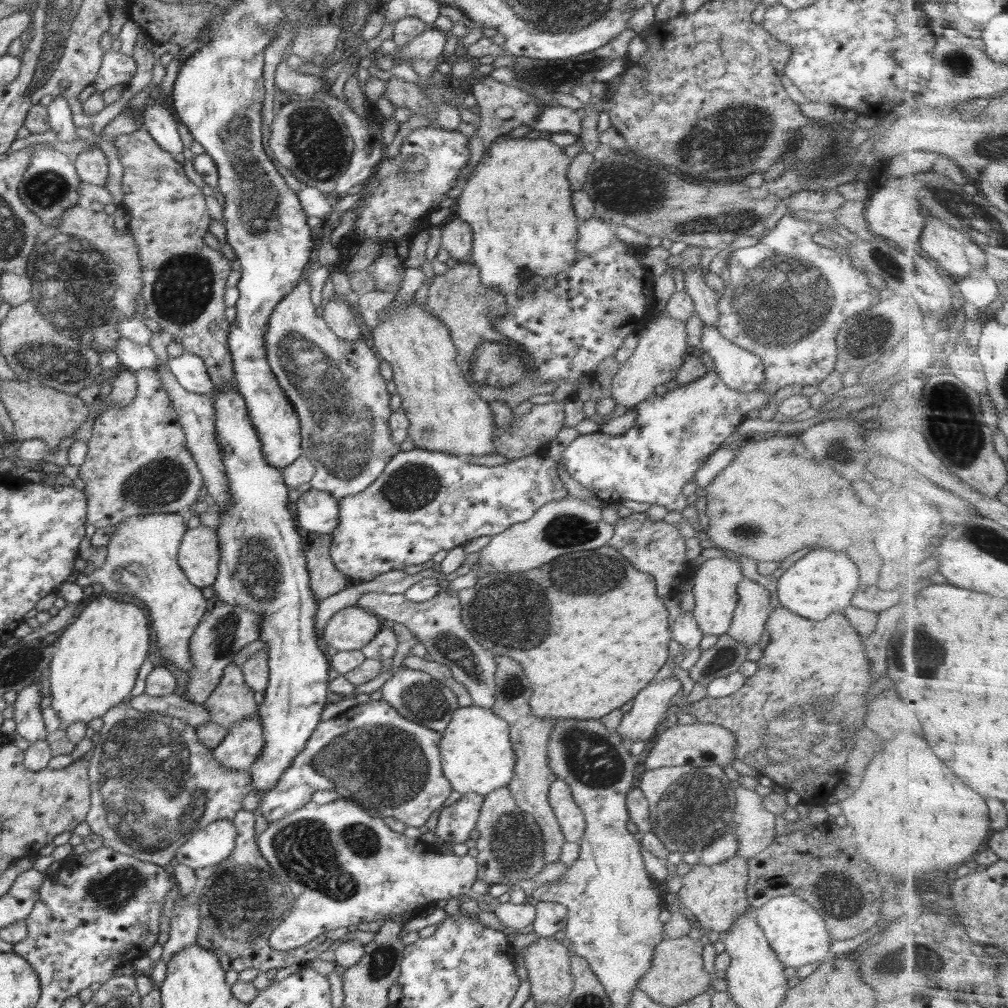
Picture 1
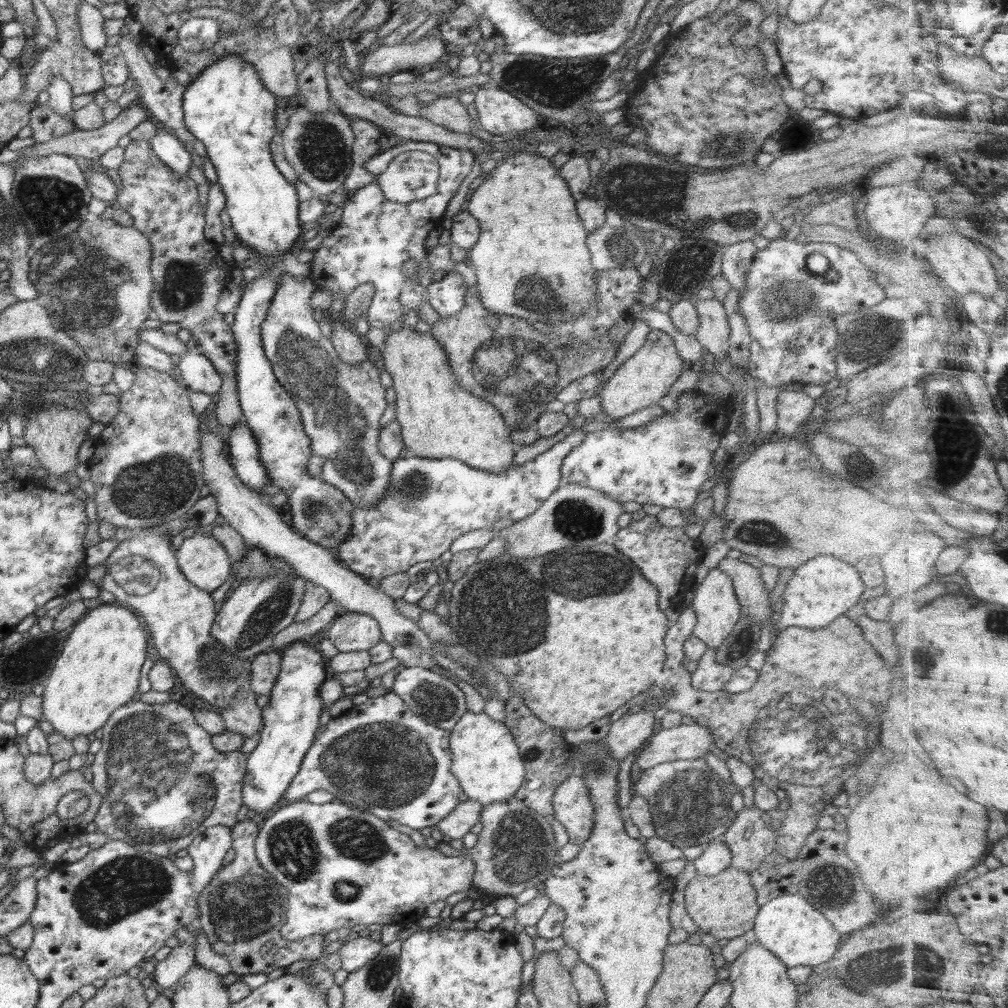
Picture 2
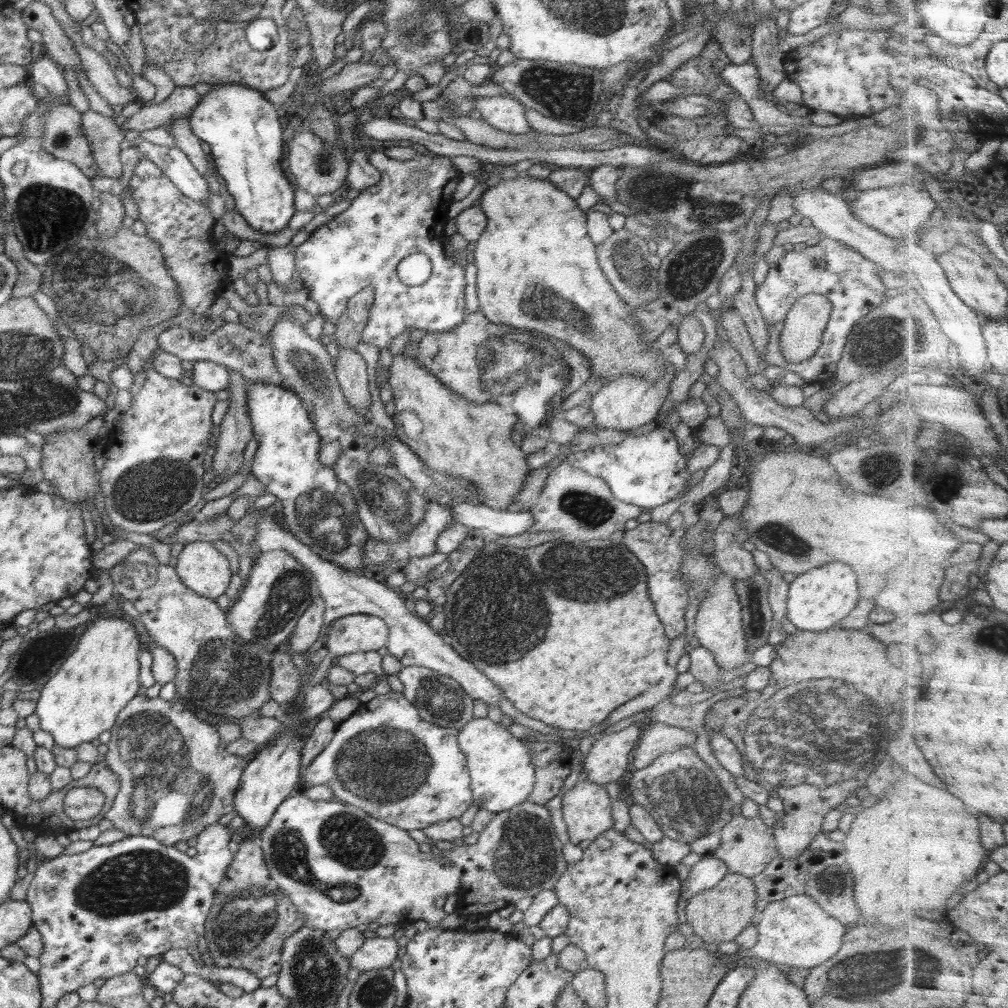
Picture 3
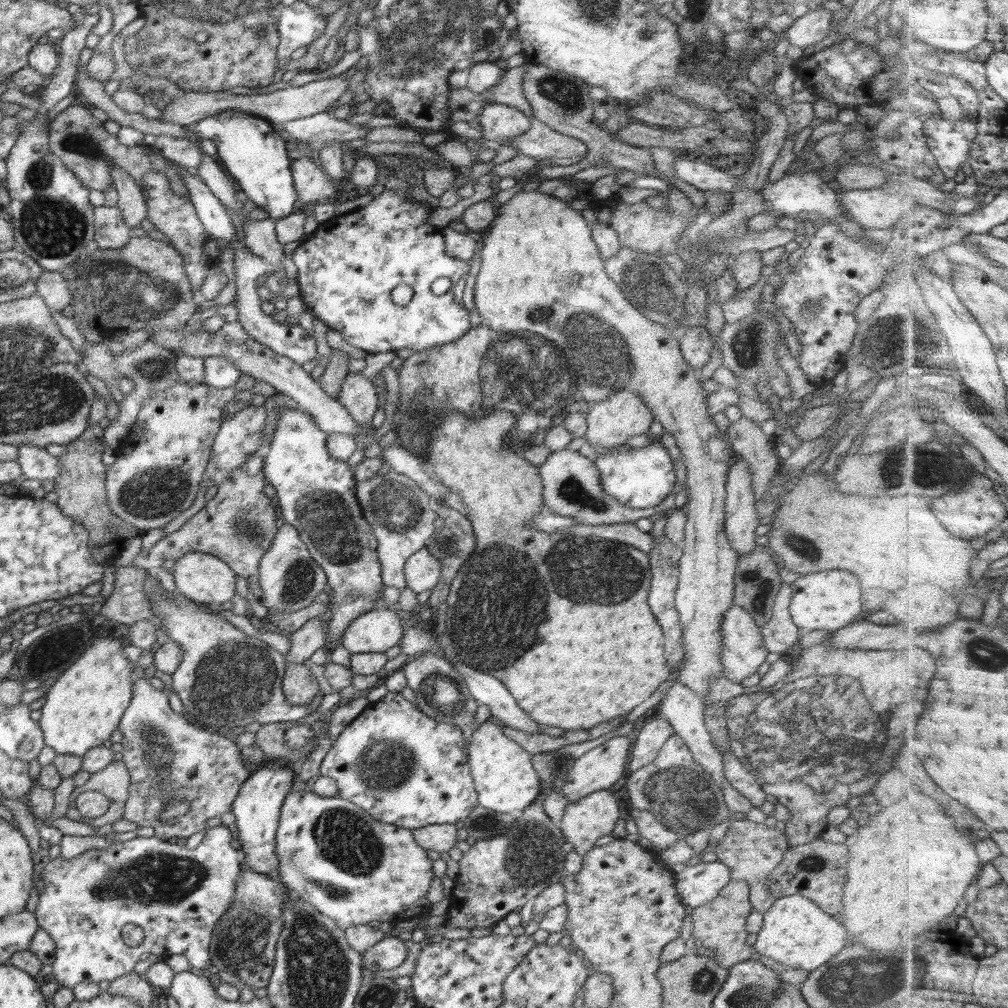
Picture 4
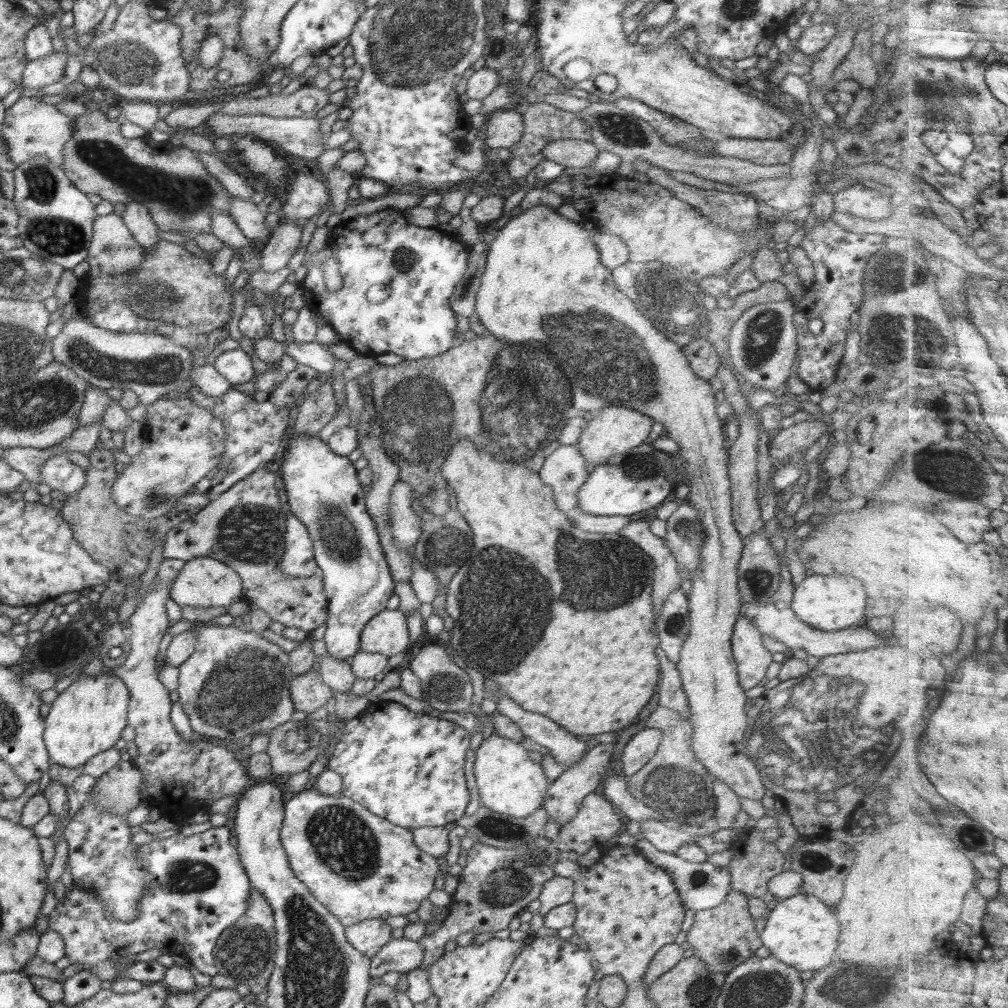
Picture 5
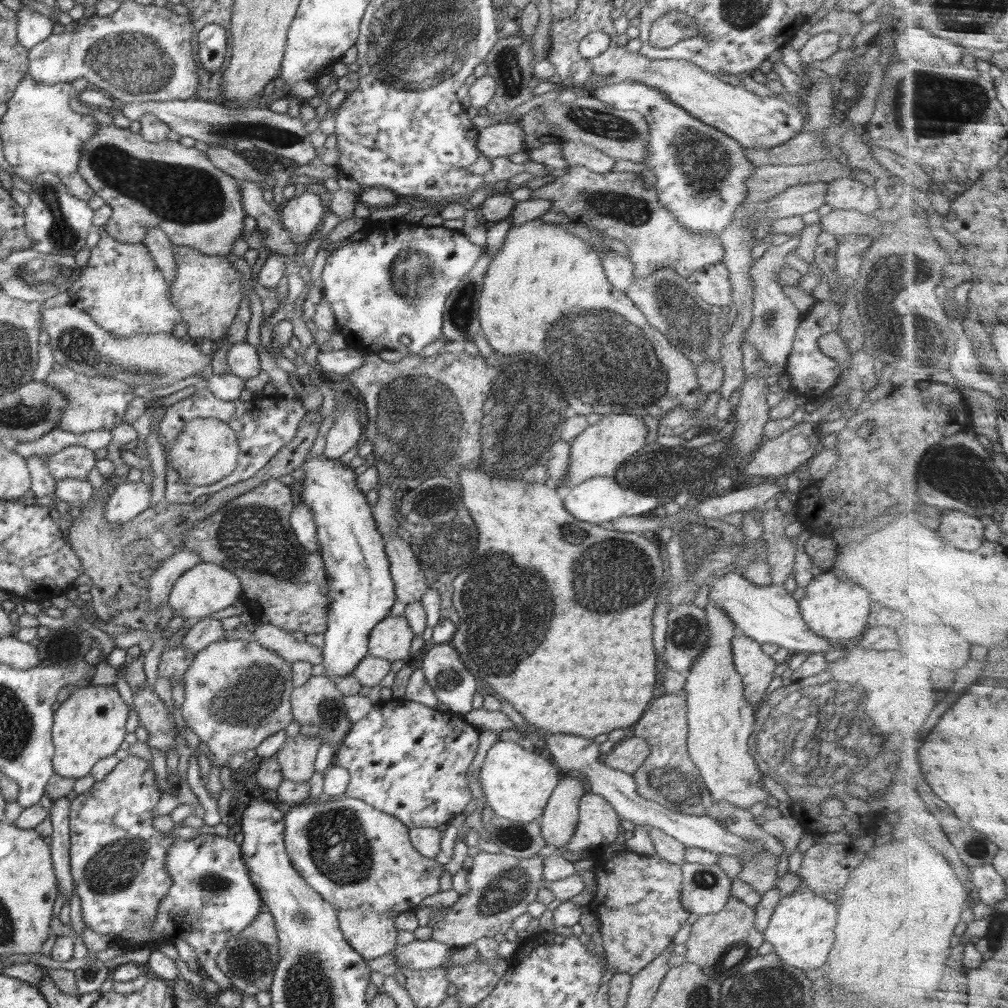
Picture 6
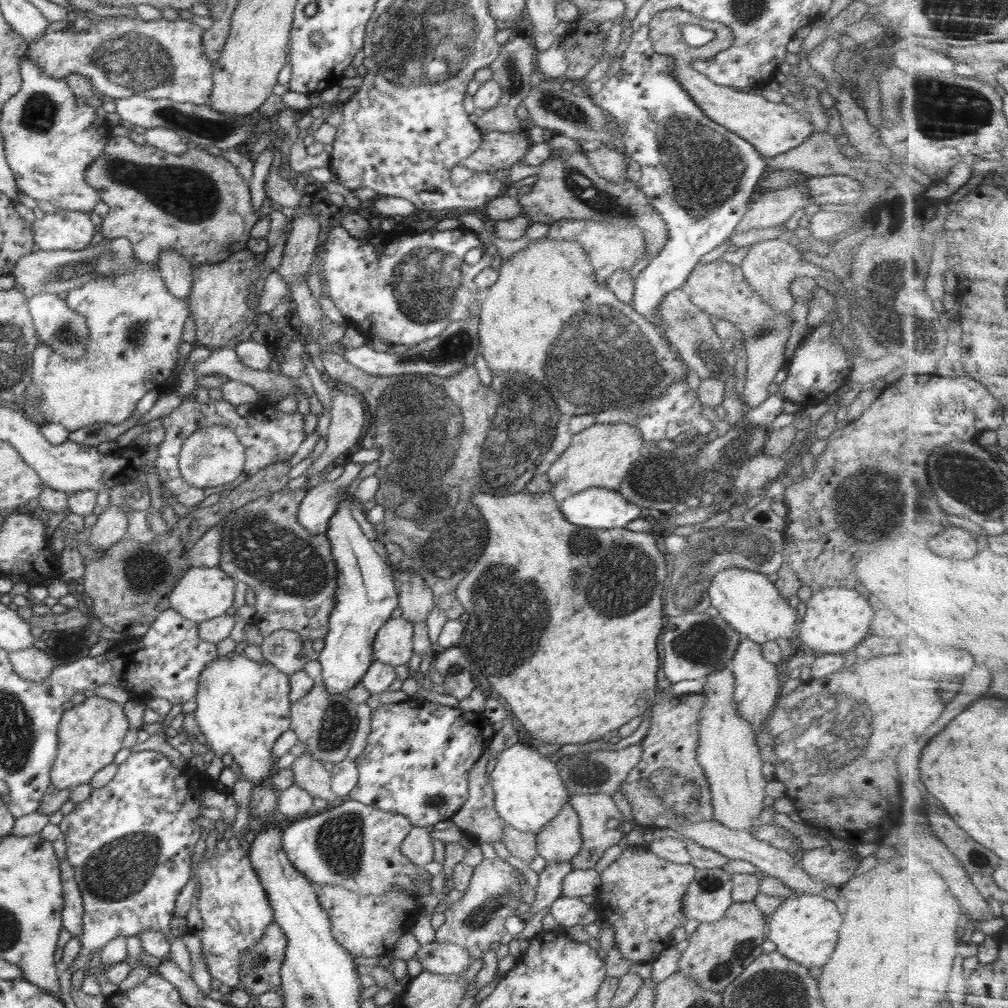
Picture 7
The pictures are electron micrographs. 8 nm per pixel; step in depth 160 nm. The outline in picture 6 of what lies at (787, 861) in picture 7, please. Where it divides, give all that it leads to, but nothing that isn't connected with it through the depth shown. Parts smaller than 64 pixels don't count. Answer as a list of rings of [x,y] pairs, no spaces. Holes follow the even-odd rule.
[[[539,733],[540,737],[544,739],[548,750],[552,753],[554,761],[556,761],[555,765],[562,775],[586,775],[588,777],[588,789],[593,794],[602,796],[618,813],[620,820],[630,821],[634,825],[648,825],[661,829],[665,834],[672,836],[687,847],[701,848],[717,855],[727,854],[738,857],[751,848],[752,842],[750,840],[730,833],[716,819],[712,819],[709,816],[693,816],[674,812],[661,806],[656,801],[643,798],[637,792],[632,775],[616,770],[609,765],[604,766],[604,763],[599,760],[600,739],[586,738],[573,734]]]

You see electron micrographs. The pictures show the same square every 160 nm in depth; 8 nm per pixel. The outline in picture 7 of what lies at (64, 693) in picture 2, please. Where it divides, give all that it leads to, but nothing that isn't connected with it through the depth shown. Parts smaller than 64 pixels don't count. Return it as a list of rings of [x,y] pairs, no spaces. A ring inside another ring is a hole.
[[[86,697],[81,704],[62,713],[57,731],[57,754],[50,770],[51,785],[57,790],[72,790],[89,784],[98,770],[114,763],[114,757],[123,748],[128,719],[122,704],[103,697]]]

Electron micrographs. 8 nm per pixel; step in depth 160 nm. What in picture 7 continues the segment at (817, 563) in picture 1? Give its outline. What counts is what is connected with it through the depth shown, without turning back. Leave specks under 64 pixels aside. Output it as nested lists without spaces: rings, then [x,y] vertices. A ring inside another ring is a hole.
[[[828,587],[812,593],[805,602],[806,613],[803,621],[798,624],[798,636],[802,640],[803,650],[816,655],[836,654],[852,651],[862,642],[870,630],[872,622],[872,606],[864,596],[858,596],[863,590],[842,587]]]

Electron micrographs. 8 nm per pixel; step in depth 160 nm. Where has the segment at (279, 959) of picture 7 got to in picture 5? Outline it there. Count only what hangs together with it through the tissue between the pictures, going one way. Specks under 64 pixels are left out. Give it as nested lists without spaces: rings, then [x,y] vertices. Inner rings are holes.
[[[251,888],[246,912],[220,934],[214,946],[213,957],[218,973],[234,978],[237,984],[250,986],[252,994],[260,994],[267,988],[269,976],[275,965],[276,939],[272,908],[258,890]]]

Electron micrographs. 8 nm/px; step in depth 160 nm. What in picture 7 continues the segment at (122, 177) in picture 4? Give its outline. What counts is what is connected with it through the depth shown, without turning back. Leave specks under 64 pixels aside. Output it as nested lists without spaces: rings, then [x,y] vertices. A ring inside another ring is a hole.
[[[162,249],[156,263],[159,266],[162,281],[170,294],[187,301],[194,284],[194,270],[191,262],[173,250]]]

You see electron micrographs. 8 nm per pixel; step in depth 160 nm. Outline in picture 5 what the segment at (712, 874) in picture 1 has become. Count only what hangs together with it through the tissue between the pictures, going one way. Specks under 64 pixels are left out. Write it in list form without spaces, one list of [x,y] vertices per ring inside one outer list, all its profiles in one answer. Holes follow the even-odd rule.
[[[731,890],[720,906],[714,909],[696,911],[694,923],[686,934],[686,940],[694,948],[696,957],[717,973],[729,973],[738,964],[754,956],[756,950],[763,946],[760,934],[756,932],[755,921],[748,908],[746,895]]]

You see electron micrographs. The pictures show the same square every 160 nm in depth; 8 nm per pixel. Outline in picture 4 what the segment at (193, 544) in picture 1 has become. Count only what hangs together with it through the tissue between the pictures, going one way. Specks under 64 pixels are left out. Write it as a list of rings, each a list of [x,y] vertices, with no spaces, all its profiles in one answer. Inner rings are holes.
[[[200,551],[188,552],[174,564],[173,577],[176,592],[184,595],[188,600],[207,605],[221,604],[232,600],[237,593],[237,580],[235,572],[220,558]]]

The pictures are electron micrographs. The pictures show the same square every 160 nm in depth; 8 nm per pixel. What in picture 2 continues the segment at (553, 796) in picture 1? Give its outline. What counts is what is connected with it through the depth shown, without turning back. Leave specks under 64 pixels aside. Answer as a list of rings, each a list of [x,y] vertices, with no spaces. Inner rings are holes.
[[[577,773],[564,780],[552,800],[553,815],[566,829],[570,843],[581,846],[594,828],[594,803],[584,778]]]

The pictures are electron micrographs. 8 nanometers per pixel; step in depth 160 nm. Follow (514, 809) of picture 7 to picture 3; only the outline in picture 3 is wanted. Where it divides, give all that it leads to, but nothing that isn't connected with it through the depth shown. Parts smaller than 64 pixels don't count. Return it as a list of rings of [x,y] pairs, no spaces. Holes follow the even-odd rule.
[[[486,716],[472,717],[459,729],[457,741],[460,751],[466,756],[475,806],[497,813],[528,801],[536,784],[536,774],[521,738],[514,737],[502,724]]]

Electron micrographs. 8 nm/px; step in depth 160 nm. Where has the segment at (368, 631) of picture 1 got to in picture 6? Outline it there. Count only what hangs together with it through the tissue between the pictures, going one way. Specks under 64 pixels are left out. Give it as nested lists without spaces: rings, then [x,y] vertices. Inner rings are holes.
[[[388,615],[369,634],[368,655],[389,660],[406,660],[410,653],[410,643],[414,634],[408,619],[403,616]]]

